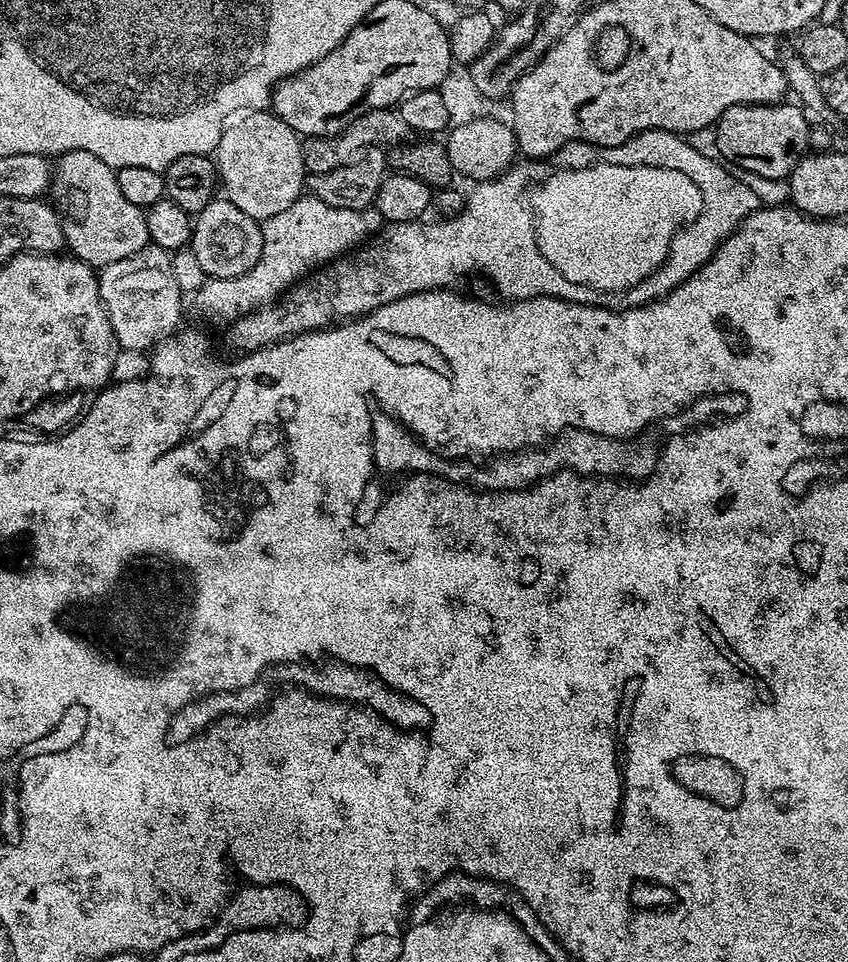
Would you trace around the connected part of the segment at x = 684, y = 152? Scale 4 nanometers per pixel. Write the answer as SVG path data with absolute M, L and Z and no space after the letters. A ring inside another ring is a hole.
M647 128L632 136L618 148L599 148L596 144L587 144L581 140L573 142L576 148L564 144L560 149L564 156L555 156L554 160L564 160L561 169L588 168L597 162L601 164L621 164L622 166L662 166L670 170L682 170L698 190L704 195L704 210L698 222L676 240L673 245L672 260L669 267L659 272L649 281L649 285L640 288L640 304L648 304L651 300L661 300L666 294L673 292L682 282L686 282L716 253L716 247L744 221L752 212L761 207L758 197L749 186L744 186L741 177L729 170L719 159L704 155L699 147L687 144L683 135L657 128Z

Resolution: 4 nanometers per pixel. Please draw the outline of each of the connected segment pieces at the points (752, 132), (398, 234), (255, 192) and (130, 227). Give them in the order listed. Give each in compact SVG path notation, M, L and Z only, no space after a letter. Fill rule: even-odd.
M788 103L730 106L730 110L726 110L714 125L719 159L729 165L737 164L732 166L740 172L749 171L762 178L788 177L801 156L809 151L808 135L810 135L802 107Z
M504 172L495 180L477 183L472 193L468 192L464 206L455 215L449 215L445 224L424 224L425 222L402 222L388 224L375 237L374 242L365 243L351 254L345 254L323 268L311 273L299 284L293 284L279 302L260 308L231 321L228 344L233 353L247 354L270 344L279 344L289 336L300 336L303 332L319 332L321 328L333 327L337 318L359 318L367 316L376 308L386 306L410 294L425 292L431 288L452 288L455 280L468 276L471 272L481 272L498 291L505 301L529 300L535 296L556 296L559 300L576 303L584 300L584 288L572 288L568 280L552 284L552 268L540 260L540 252L532 248L532 232L508 232L508 192L520 192L520 172L508 180Z
M268 110L249 111L232 123L220 135L214 153L217 175L225 199L261 222L292 206L305 189L301 137Z
M90 150L63 152L62 155L55 157L52 164L50 200L56 211L60 213L60 225L64 231L67 251L76 259L86 262L97 270L114 262L122 262L122 258L130 258L130 254L138 254L138 250L142 250L150 242L144 217L145 209L131 203L122 194L116 174L117 169L102 162L98 154L90 154Z

